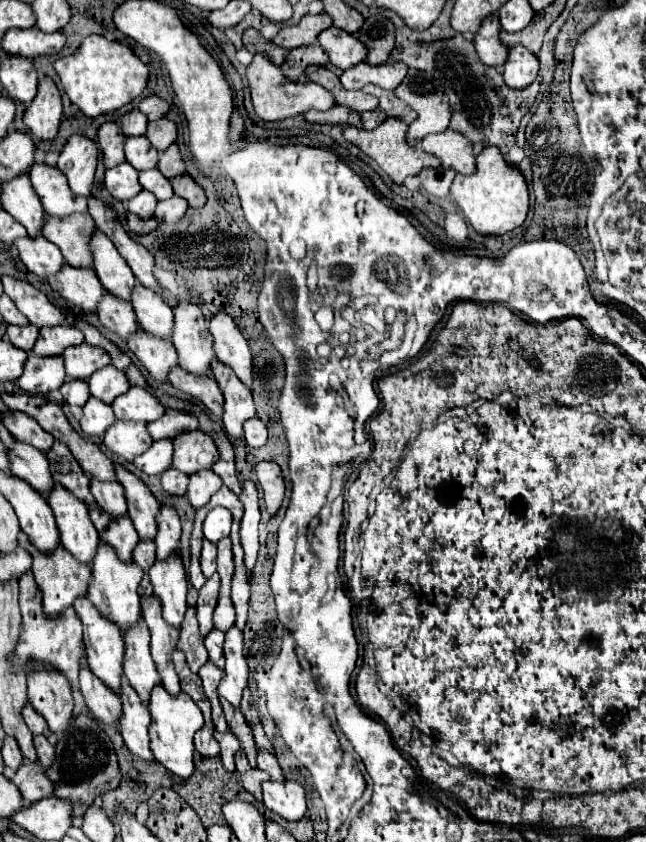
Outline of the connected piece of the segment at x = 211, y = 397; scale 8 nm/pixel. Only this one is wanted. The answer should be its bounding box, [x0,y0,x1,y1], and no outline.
[170,367,224,419]

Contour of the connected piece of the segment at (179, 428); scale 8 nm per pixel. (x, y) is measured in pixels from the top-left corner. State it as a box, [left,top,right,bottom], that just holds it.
[148,409,198,441]

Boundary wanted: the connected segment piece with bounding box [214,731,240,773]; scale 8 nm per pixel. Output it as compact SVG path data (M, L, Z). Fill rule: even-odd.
M230 731L228 733L214 733L214 737L220 743L220 759L222 759L224 769L228 773L234 773L236 771L236 767L234 767L234 755L240 749L238 739Z

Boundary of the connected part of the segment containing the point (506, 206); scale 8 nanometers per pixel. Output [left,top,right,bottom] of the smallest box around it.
[450,149,528,235]

